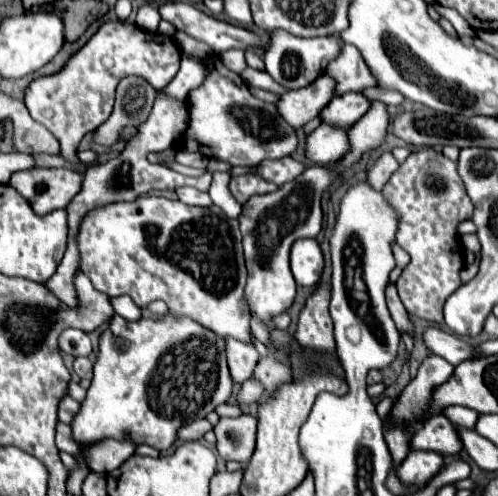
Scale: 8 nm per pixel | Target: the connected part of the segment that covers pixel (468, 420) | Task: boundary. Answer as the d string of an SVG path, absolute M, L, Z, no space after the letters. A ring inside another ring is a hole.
M451 405L451 407L445 407L443 409L443 415L447 415L455 425L461 425L461 427L469 427L469 429L473 429L473 425L475 425L475 417L477 417L477 413L473 411L473 409L465 409L465 407L455 407L455 405Z

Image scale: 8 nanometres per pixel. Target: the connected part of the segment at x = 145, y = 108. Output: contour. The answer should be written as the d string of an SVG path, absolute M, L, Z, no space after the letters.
M129 75L123 77L117 85L117 97L111 117L97 129L95 141L101 145L113 145L119 139L123 127L131 125L133 129L149 117L155 103L155 89L143 77Z

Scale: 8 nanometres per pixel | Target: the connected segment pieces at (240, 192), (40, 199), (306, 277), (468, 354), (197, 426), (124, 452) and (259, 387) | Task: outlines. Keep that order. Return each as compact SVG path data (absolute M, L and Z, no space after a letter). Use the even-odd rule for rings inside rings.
M249 173L249 175L241 175L241 177L231 177L229 189L231 189L233 197L243 205L251 195L271 193L273 191L273 183L263 181L261 177Z
M25 169L15 171L9 185L19 191L37 215L65 209L69 201L79 193L83 177L73 169Z
M299 239L291 249L291 271L297 285L313 287L323 273L325 261L317 239Z
M427 327L423 331L423 341L431 353L447 359L451 365L459 365L461 361L477 357L477 351L473 345L461 341L459 337L447 333L439 327Z
M199 419L199 421L193 421L193 423L189 423L189 425L183 425L181 429L179 429L179 437L177 439L181 439L181 441L197 441L197 439L201 439L203 435L205 435L205 427L213 427L209 421L205 421L205 419Z
M103 441L103 445L95 445L95 449L87 449L87 463L93 471L111 473L123 461L127 461L135 451L131 441Z
M249 379L249 382L244 382L238 392L239 404L254 404L261 398L265 392L263 385L256 379Z

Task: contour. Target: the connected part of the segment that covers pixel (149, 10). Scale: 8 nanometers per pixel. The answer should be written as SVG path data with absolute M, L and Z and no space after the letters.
M145 5L145 7L139 9L139 13L137 13L137 21L135 21L135 23L137 23L137 27L141 27L141 29L145 29L145 31L155 33L159 21L161 21L161 17L159 17L157 7L153 7L153 5Z

